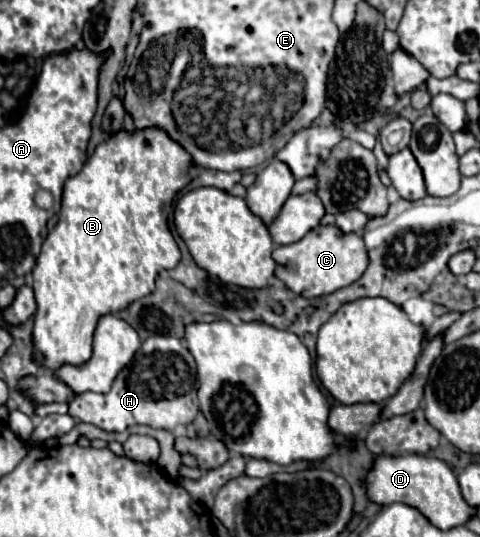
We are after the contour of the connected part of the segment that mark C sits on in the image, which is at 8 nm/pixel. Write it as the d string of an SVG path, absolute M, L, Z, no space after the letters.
M320 225L308 231L304 239L276 247L272 257L278 263L276 277L282 279L296 295L304 295L306 299L330 295L332 291L348 287L368 269L368 251L362 235L344 233L336 225Z

